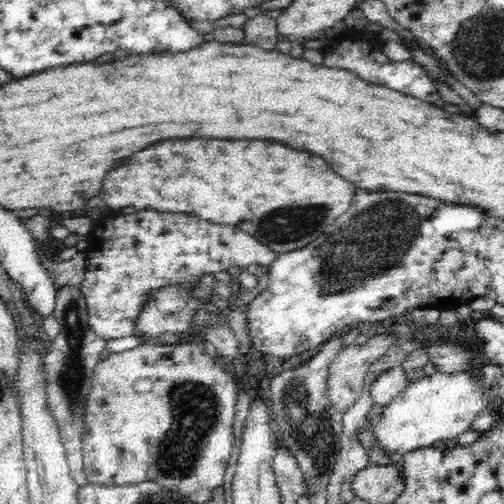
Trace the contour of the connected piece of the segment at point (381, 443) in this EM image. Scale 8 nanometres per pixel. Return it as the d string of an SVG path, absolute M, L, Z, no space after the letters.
M436 372L415 383L408 383L402 392L399 392L387 405L384 405L380 416L374 418L370 432L374 434L376 448L384 450L386 454L390 454L390 452L406 454L406 452L414 452L420 448L432 447L436 441L457 438L459 434L470 429L471 422L474 422L477 414L486 407L492 408L489 404L487 390L483 387L483 380L480 380L478 376L462 372L452 375Z

